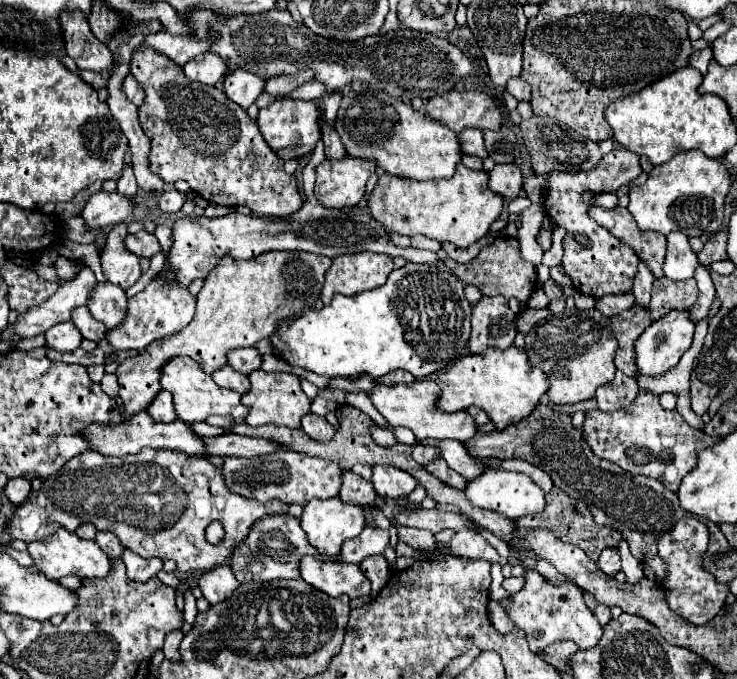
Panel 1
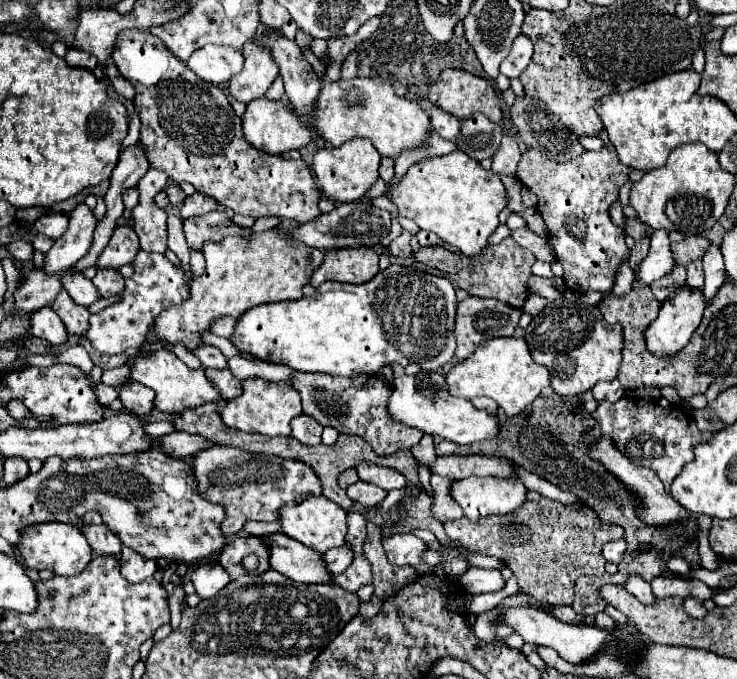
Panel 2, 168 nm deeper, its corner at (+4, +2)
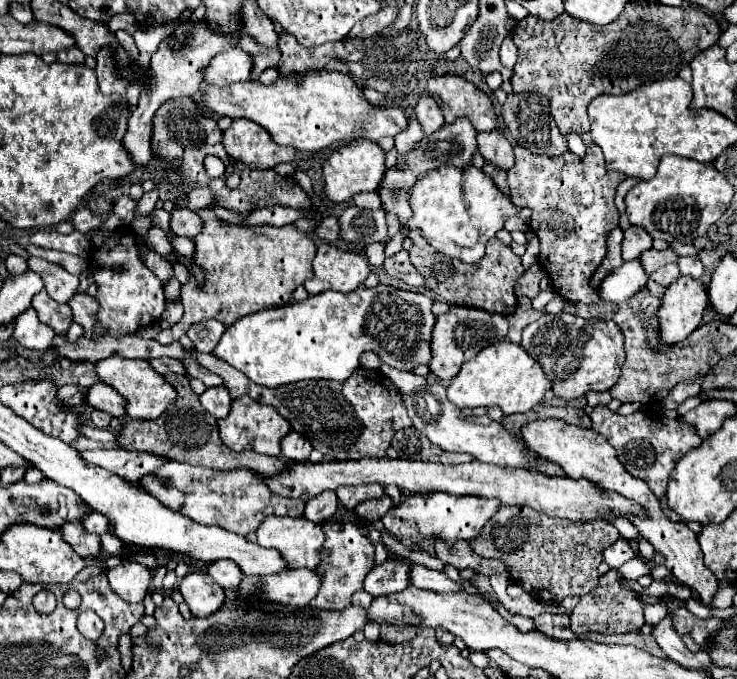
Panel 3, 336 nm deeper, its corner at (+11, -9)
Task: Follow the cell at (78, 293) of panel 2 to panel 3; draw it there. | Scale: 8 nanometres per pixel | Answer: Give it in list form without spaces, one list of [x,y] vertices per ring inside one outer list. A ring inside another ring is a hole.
[[[27,257],[27,265],[29,265],[29,271],[35,271],[37,275],[41,275],[51,299],[59,303],[67,303],[73,297],[73,293],[77,293],[79,277],[67,273],[63,267],[53,265],[41,257]]]

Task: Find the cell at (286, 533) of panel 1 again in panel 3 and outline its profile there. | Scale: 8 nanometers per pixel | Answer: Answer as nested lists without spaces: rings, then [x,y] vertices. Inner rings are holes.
[[[227,559],[223,561],[213,561],[207,567],[207,575],[213,577],[223,589],[237,589],[237,583],[241,583],[241,569],[235,563],[229,563]]]

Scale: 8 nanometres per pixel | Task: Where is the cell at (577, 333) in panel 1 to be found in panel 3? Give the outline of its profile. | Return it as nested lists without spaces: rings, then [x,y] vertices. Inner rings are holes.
[[[569,313],[545,315],[539,321],[529,323],[523,329],[521,345],[545,367],[545,375],[549,375],[553,383],[553,393],[563,399],[583,397],[587,391],[609,391],[619,379],[625,361],[623,335],[613,321],[605,323],[603,331],[597,327],[597,323],[595,327],[589,327],[587,321]],[[583,339],[587,341],[583,343]]]

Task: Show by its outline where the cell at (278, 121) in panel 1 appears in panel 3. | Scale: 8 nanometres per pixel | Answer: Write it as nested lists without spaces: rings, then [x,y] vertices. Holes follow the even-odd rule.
[[[247,119],[233,121],[229,129],[223,131],[223,143],[225,143],[225,151],[229,153],[229,157],[245,163],[249,169],[273,169],[279,163],[291,163],[297,153],[293,147],[277,147],[269,139],[269,133],[263,127],[257,127],[255,123],[249,123]]]

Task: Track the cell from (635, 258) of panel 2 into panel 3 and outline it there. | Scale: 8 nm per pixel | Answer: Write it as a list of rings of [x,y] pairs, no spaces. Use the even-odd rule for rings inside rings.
[[[631,225],[623,235],[625,237],[623,237],[621,245],[623,245],[623,259],[625,261],[633,261],[633,259],[637,259],[637,255],[641,251],[651,249],[651,237],[643,227]]]

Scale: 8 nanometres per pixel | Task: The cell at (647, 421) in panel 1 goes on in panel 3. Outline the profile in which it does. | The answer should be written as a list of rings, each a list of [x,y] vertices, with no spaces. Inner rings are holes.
[[[597,405],[589,417],[591,417],[591,429],[603,435],[615,447],[623,467],[633,477],[643,479],[657,497],[665,495],[669,473],[675,469],[677,461],[687,451],[701,445],[701,437],[697,435],[697,431],[693,431],[693,427],[689,427],[679,417],[669,419],[665,415],[661,417],[661,413],[649,413],[649,411],[635,411],[623,417],[609,411],[605,405]]]

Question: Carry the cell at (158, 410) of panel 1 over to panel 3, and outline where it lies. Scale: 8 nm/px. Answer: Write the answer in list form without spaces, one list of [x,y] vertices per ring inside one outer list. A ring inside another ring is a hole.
[[[101,381],[87,389],[85,403],[93,409],[111,413],[113,417],[123,417],[125,415],[125,399],[121,399],[121,395],[117,395],[117,391],[113,391],[113,387],[109,387]]]

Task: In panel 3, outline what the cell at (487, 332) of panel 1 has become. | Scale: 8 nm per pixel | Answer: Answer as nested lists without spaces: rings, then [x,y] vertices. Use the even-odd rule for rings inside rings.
[[[451,305],[447,313],[443,313],[435,319],[435,327],[431,333],[431,361],[427,367],[439,379],[449,381],[459,373],[459,369],[465,361],[473,359],[485,347],[489,347],[497,341],[503,341],[507,337],[507,329],[509,329],[509,323],[507,323],[505,315]]]

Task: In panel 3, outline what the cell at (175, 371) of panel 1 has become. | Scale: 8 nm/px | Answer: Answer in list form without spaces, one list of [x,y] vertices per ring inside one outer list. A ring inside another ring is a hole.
[[[111,355],[95,363],[95,373],[99,381],[113,387],[125,399],[125,415],[131,419],[157,419],[165,411],[165,407],[177,397],[173,387],[165,383],[163,375],[153,371],[151,365],[143,359],[125,359],[119,355]]]

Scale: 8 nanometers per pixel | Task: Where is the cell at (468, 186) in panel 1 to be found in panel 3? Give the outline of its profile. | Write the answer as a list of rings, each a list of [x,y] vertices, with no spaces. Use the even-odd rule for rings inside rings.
[[[445,165],[437,171],[421,175],[411,189],[411,207],[413,219],[407,223],[407,229],[419,227],[421,235],[437,251],[463,263],[481,261],[485,255],[485,243],[505,227],[509,217],[519,213],[519,207],[513,205],[493,179],[475,165],[463,169]]]

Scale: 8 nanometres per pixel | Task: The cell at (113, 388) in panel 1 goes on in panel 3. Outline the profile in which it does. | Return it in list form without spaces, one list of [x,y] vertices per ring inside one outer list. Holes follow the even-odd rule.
[[[91,411],[91,423],[99,429],[109,429],[109,423],[111,423],[111,415],[109,413],[103,413],[103,411]]]

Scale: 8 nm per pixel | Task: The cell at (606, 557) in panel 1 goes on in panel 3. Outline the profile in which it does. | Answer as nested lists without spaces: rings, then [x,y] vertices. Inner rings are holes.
[[[619,537],[611,547],[607,547],[603,551],[603,561],[613,569],[613,567],[619,567],[623,563],[627,563],[629,559],[635,559],[637,553],[631,549],[629,545],[629,539],[623,539]]]

